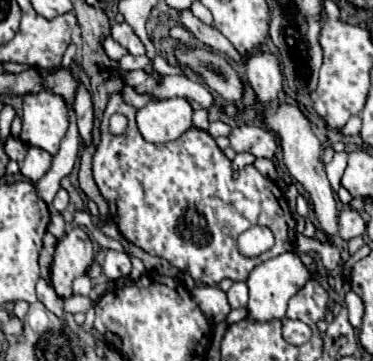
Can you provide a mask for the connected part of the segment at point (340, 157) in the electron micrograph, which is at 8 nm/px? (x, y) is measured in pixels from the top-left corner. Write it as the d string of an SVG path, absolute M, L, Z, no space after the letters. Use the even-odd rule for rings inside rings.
M339 152L339 154L335 154L335 156L333 156L331 164L327 164L327 166L325 166L325 168L327 168L327 178L329 178L329 182L331 182L331 186L333 186L333 190L335 190L335 192L339 190L339 178L343 176L345 160L347 160L347 154L345 154L345 152Z

